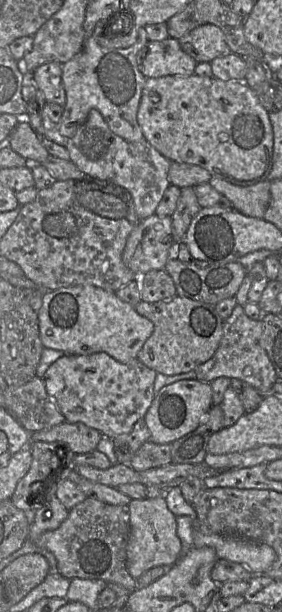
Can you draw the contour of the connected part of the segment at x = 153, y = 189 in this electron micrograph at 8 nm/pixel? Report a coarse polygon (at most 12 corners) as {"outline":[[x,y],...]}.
{"outline":[[95,109],[68,139],[85,176],[155,215],[171,161],[114,134]]}

